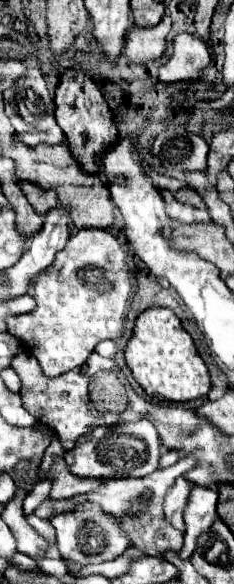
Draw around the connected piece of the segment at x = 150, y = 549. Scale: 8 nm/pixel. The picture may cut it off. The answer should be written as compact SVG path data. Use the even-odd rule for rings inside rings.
M182 457L174 467L168 469L158 469L146 477L140 479L104 479L100 483L98 489L84 493L84 495L74 495L72 499L62 499L58 503L52 503L52 499L42 501L36 509L34 515L38 515L40 519L52 519L54 515L60 513L68 513L74 511L78 505L82 503L94 503L98 505L106 515L114 517L120 525L122 531L126 533L126 537L132 541L132 547L136 547L138 551L142 551L144 555L162 559L166 551L180 551L182 549L182 533L176 531L170 523L164 521L164 513L162 513L162 503L164 503L164 495L170 489L170 485L174 485L174 479L182 473L186 473L190 467L194 465L192 457ZM140 523L140 529L138 529Z

